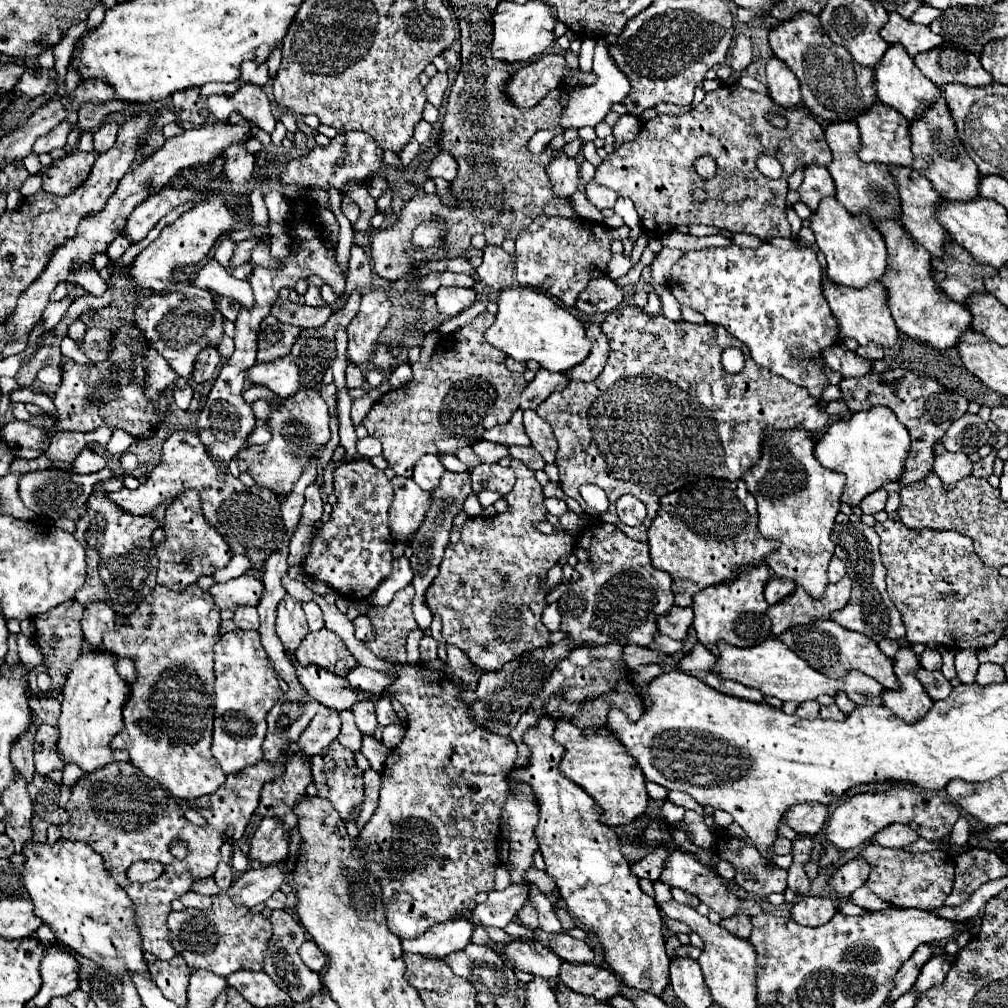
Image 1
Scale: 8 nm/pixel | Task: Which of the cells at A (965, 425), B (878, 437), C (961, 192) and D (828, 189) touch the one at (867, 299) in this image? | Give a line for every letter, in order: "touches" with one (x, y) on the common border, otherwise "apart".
A: apart
B: apart
C: apart
D: apart

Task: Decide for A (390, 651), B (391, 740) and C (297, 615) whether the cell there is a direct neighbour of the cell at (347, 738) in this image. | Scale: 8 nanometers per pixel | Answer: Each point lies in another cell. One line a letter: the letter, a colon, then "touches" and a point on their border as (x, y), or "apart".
A: apart
B: apart
C: apart

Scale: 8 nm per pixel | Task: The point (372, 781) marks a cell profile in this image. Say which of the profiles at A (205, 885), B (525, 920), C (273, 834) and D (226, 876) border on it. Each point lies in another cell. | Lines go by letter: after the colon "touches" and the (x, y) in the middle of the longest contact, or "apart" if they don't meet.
A: apart
B: apart
C: apart
D: apart

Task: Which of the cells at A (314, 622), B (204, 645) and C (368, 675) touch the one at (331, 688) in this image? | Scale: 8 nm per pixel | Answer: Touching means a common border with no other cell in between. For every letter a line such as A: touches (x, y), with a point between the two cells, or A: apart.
A: apart
B: apart
C: touches (351, 689)

